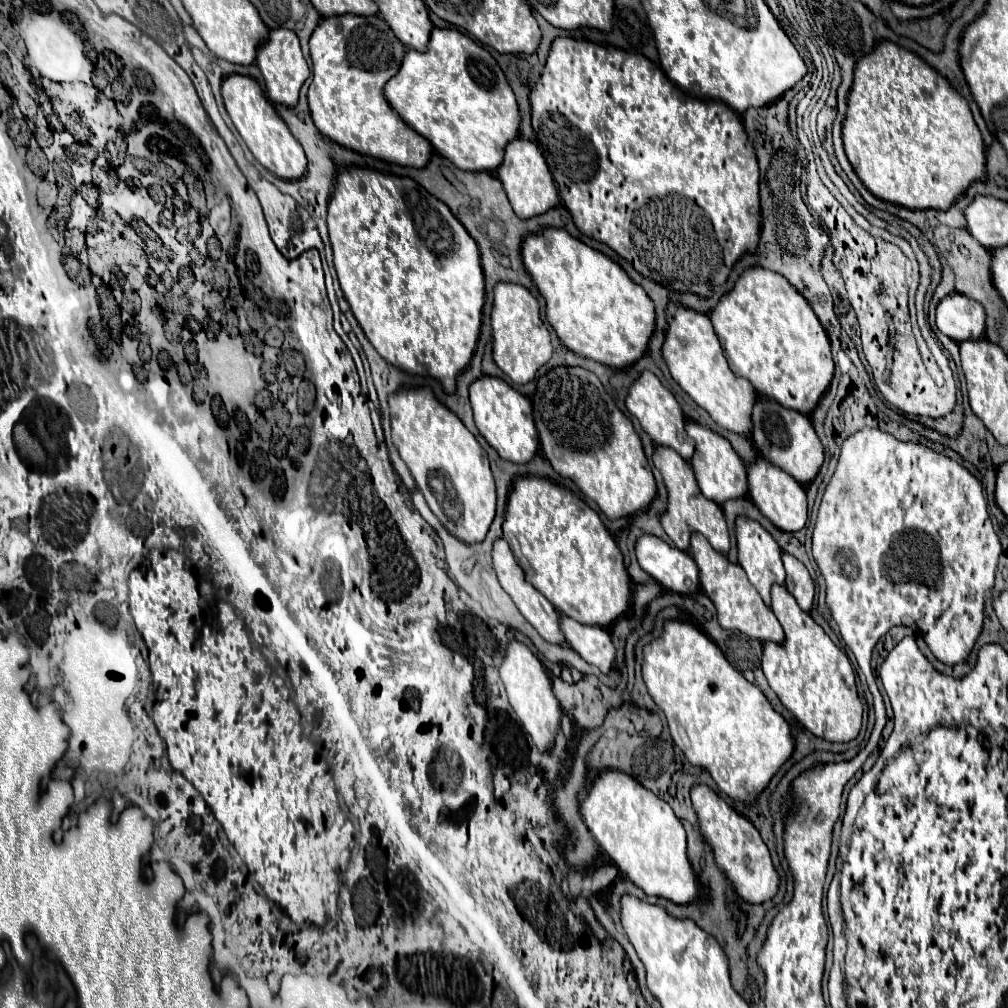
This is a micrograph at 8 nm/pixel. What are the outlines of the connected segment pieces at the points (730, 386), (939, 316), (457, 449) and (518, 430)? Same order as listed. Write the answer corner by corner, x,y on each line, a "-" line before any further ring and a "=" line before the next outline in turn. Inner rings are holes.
670,304
668,308
668,332
662,346
662,358
678,382
678,386
704,408
716,424
736,434
750,434
750,408
754,406
756,392
746,378
738,378
722,352
722,346
714,334
708,314
=
952,292
936,308
936,326
956,342
980,338
984,334
984,308
980,302
=
408,388
388,396
392,442
406,462
418,490
446,530
462,542
482,542
494,520
496,492
486,452
462,420
448,410
432,388
=
482,376
470,384
470,404
480,434
504,460
526,464
534,458
538,450
538,432
532,418
532,406
526,396
516,392
502,378

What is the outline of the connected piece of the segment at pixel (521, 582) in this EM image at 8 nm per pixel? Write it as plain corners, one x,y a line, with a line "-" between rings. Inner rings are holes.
500,538
500,540
494,542
492,558
494,558
494,570
496,570
496,574
498,574
498,580
500,580
502,588
504,588
504,590
508,592
508,596
514,600
514,604
518,606
518,610
522,612
522,616
524,616
524,618
538,630
538,634
540,634
542,638
546,638
548,642
566,644
566,640
562,640
562,632
560,632
560,628
558,628
560,612
558,612
532,584
526,582
524,572
522,572
522,568
518,566
518,562
516,562
516,558
514,558
514,554
512,554
512,550
510,550
510,546
508,546
508,542
506,542
504,538

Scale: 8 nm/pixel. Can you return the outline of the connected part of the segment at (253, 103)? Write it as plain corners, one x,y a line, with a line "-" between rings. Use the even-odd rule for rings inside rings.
242,74
226,76
222,82
222,98
224,98
224,106
230,114
236,130
240,132
242,140
246,142
246,146
250,148
254,158
278,178
284,178
284,180
302,178
302,172
306,172
304,150
298,144
298,140
292,136
292,132
288,130
286,122
276,114
274,106
264,96
258,82
250,76
242,76

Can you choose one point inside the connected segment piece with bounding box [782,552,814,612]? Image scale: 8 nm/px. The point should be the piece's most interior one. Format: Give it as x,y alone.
798,581

